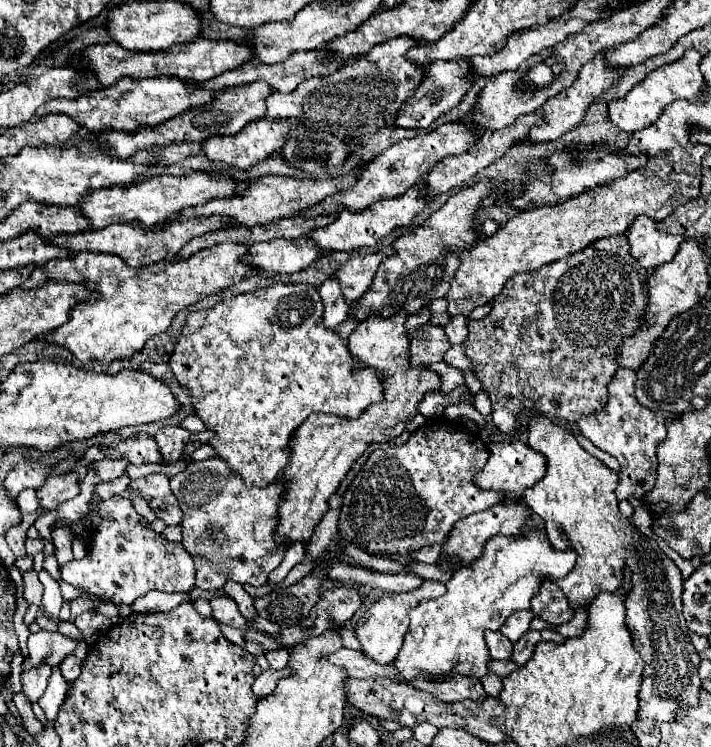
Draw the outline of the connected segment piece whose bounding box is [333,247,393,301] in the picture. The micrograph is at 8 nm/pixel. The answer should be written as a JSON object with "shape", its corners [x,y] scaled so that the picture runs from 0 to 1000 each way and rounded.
{"shape":[[[550,331],[533,336],[533,339],[519,339],[513,344],[499,341],[488,352],[477,357],[477,363],[468,368],[474,376],[480,376],[480,392],[488,403],[499,403],[513,392],[513,387],[522,384],[525,368],[530,365],[533,352],[553,339]]]}

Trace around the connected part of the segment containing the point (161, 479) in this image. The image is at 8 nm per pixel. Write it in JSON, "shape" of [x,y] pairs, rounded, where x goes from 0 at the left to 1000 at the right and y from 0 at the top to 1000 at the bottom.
{"shape":[[[207,636],[181,647],[181,655],[195,657],[201,665],[235,665],[238,639],[235,636]]]}

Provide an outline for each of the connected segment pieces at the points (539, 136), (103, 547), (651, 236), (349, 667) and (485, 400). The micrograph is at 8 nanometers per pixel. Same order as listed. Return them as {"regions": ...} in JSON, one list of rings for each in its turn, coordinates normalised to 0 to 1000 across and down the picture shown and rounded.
{"regions":[[[[842,71],[834,82],[828,82],[828,84],[823,84],[823,87],[817,90],[814,103],[809,106],[809,111],[806,111],[800,119],[792,119],[792,122],[783,124],[781,130],[772,130],[772,135],[764,141],[764,149],[761,149],[764,167],[750,167],[750,170],[744,173],[738,189],[741,189],[741,191],[778,189],[778,186],[786,186],[792,178],[803,175],[806,170],[812,170],[812,167],[820,162],[820,157],[823,157],[828,141],[834,138],[834,133],[837,133],[845,122],[851,122],[857,114],[862,114],[862,108],[865,108],[868,103],[873,103],[873,98],[876,98],[876,95],[859,92],[857,84],[854,84],[854,79]]],[[[131,665],[125,679],[139,681],[145,697],[131,714],[122,743],[114,751],[103,748],[86,759],[86,775],[91,780],[120,788],[145,805],[181,810],[212,788],[266,794],[274,786],[271,746],[266,746],[255,727],[241,727],[229,716],[207,708],[207,697],[187,681],[181,668],[156,665],[145,673],[134,673],[134,668],[136,665]]],[[[899,288],[879,309],[885,339],[899,352],[902,360],[913,363],[924,355],[932,355],[947,347],[947,339],[952,339],[958,317],[947,317],[941,312],[924,312],[921,296]]],[[[477,869],[477,871],[466,874],[460,880],[460,885],[485,896],[485,901],[499,909],[547,906],[547,909],[558,912],[558,906],[553,906],[553,888],[550,890],[525,890],[525,885],[519,885],[519,880],[513,880],[513,874],[508,874],[508,871]]],[[[675,522],[674,526],[671,526],[667,545],[679,557],[686,557],[689,554],[691,538],[681,523]]]]}

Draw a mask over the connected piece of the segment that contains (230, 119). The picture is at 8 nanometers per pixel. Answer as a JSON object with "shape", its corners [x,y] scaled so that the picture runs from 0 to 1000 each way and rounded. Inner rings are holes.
{"shape":[[[361,108],[356,114],[339,114],[339,116],[328,116],[319,119],[314,124],[305,124],[300,130],[300,135],[294,135],[291,141],[283,143],[269,143],[263,149],[257,149],[255,154],[215,170],[215,173],[198,173],[198,178],[145,178],[142,181],[142,194],[153,202],[159,202],[167,213],[181,213],[187,205],[198,202],[198,199],[224,199],[224,197],[235,197],[243,191],[266,191],[266,189],[288,189],[297,181],[331,181],[336,178],[347,165],[361,162],[373,154],[373,130],[381,124],[378,114],[373,114],[370,108]]]}

